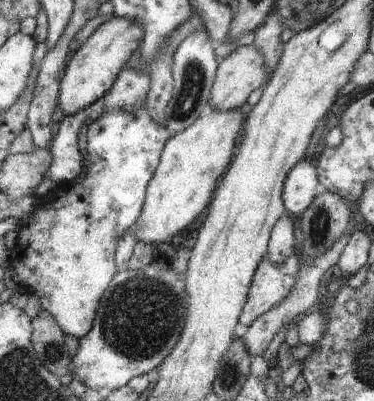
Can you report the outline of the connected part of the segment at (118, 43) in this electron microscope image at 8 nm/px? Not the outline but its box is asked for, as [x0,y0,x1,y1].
[58,16,144,116]

